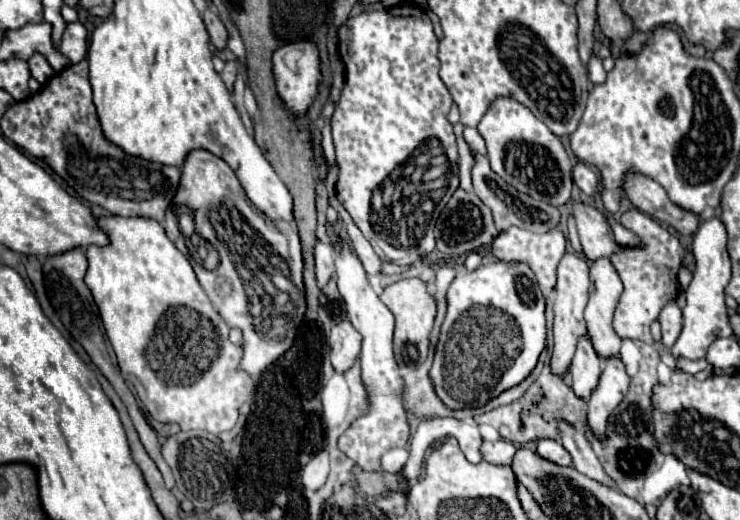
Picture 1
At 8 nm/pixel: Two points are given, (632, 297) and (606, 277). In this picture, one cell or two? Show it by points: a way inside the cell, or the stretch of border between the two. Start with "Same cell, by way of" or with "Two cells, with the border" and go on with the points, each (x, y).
Two cells, with the border (610, 258), (611, 265), (619, 274), (624, 285), (624, 291), (618, 300), (613, 319), (615, 333), (622, 340)

